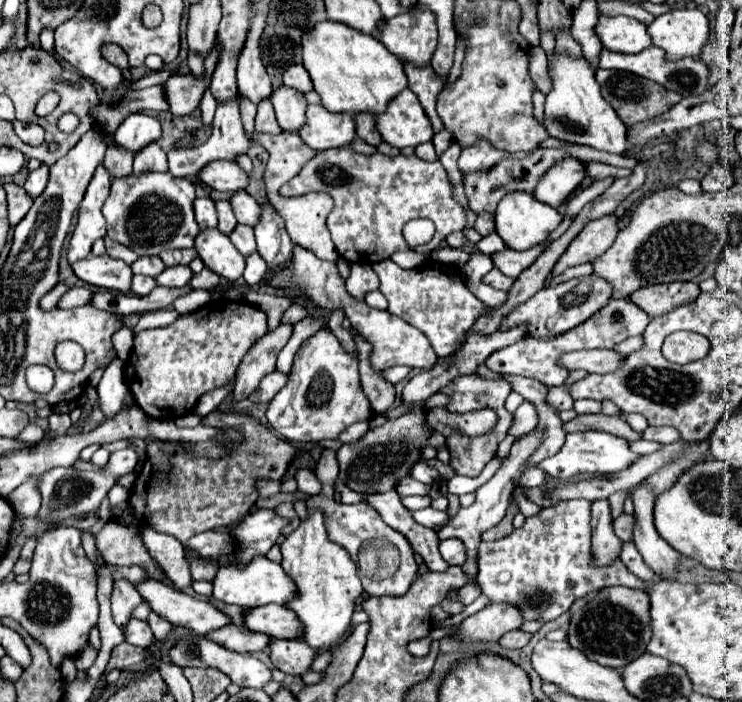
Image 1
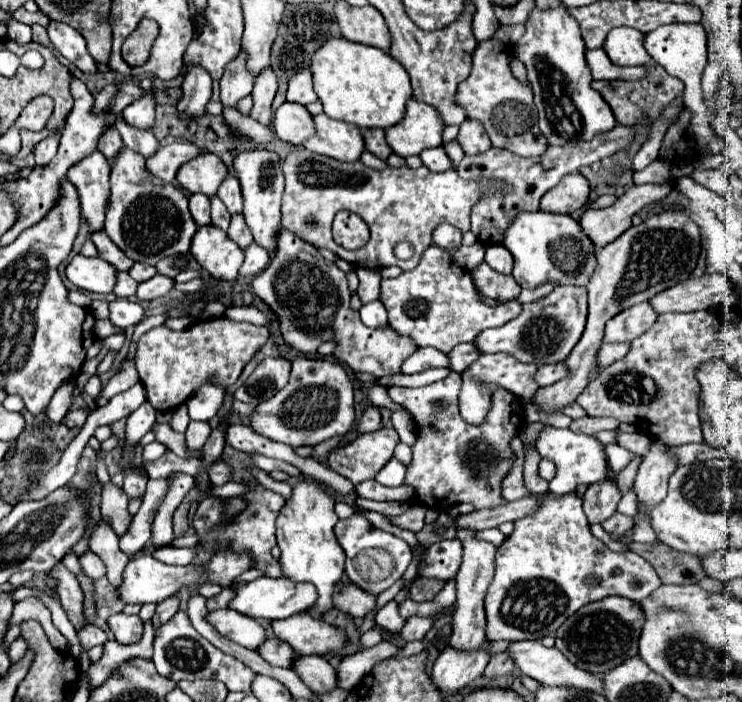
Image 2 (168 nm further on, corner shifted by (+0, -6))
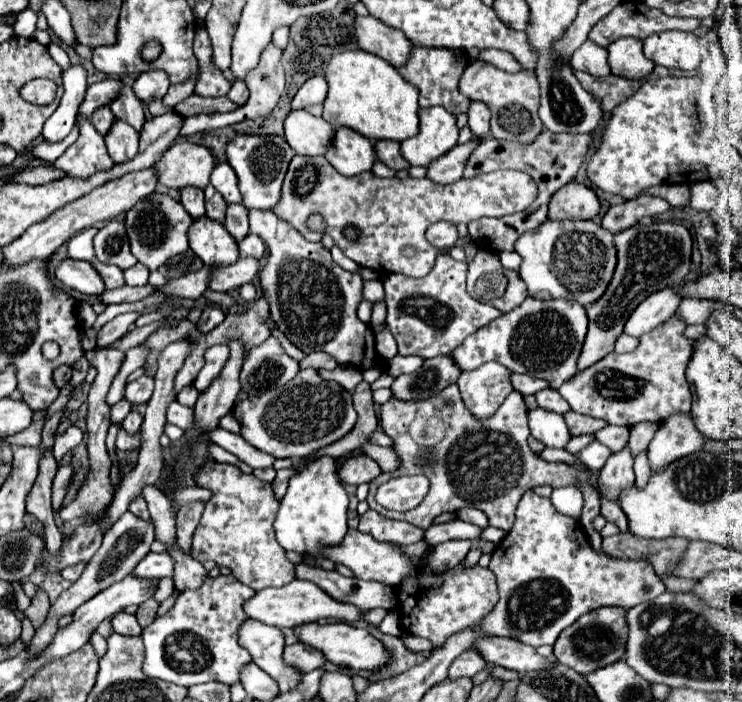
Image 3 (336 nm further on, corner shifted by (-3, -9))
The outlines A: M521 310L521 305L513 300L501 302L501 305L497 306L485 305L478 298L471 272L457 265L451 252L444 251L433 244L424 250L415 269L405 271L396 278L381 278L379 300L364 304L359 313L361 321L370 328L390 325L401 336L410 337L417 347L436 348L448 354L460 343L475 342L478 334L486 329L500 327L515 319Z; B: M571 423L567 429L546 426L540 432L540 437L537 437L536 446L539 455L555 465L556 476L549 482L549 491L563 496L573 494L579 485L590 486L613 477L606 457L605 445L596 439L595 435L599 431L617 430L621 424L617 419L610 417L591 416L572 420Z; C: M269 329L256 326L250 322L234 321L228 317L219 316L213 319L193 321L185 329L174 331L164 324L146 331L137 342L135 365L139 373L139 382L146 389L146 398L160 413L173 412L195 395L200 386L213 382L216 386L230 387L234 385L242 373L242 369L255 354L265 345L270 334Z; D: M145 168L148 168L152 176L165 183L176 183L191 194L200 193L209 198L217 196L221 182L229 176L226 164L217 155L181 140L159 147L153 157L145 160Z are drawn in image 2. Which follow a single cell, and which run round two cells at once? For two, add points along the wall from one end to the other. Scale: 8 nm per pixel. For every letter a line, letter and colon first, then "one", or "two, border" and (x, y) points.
A: two, border (378, 300), (385, 308), (389, 324)
B: two, border (568, 428), (573, 432), (584, 432), (594, 436)
C: one
D: two, border (207, 152), (200, 153), (183, 164), (176, 171), (174, 180), (176, 182)

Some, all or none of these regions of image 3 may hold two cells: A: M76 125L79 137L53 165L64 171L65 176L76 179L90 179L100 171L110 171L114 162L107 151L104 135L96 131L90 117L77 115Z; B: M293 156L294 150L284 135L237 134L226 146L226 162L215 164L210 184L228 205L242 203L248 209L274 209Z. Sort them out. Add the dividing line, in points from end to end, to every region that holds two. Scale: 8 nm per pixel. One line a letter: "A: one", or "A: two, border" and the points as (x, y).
A: one
B: two, border (227, 161), (236, 175), (242, 202)

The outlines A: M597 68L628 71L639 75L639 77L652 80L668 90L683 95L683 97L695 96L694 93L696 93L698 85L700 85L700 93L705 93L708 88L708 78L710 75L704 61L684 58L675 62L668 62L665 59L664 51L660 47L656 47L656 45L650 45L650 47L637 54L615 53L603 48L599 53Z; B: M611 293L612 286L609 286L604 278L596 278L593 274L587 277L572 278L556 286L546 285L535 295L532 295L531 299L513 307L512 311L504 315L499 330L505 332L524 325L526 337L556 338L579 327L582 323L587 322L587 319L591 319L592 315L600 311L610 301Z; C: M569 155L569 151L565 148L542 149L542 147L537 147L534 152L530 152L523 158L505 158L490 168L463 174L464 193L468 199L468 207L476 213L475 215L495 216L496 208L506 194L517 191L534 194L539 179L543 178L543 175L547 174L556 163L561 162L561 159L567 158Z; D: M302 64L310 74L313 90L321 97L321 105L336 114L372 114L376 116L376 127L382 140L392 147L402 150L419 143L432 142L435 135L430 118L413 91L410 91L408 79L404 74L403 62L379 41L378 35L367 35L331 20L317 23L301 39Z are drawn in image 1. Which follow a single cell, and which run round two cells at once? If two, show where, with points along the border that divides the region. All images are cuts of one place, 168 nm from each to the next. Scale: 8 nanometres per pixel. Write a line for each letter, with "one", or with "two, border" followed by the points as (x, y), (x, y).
A: one
B: one
C: one
D: two, border (408, 88), (404, 88), (387, 105), (383, 112), (376, 116)

